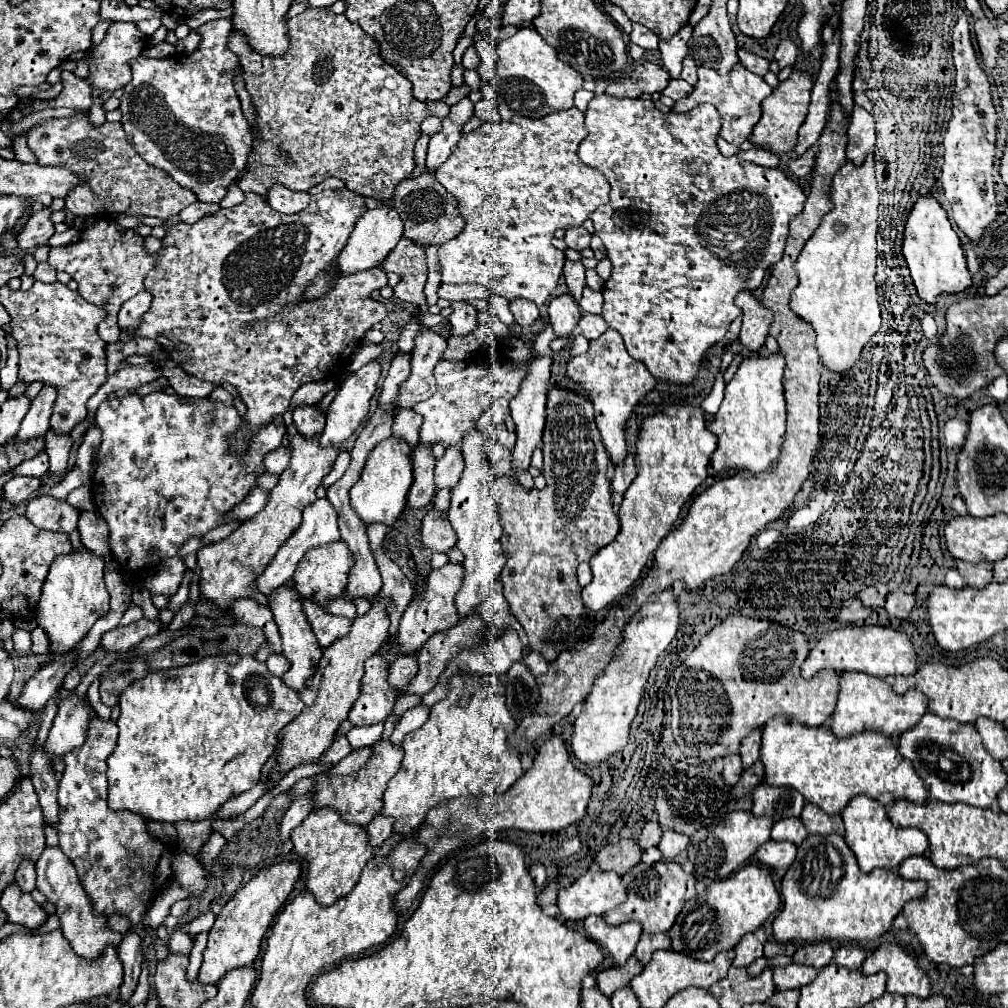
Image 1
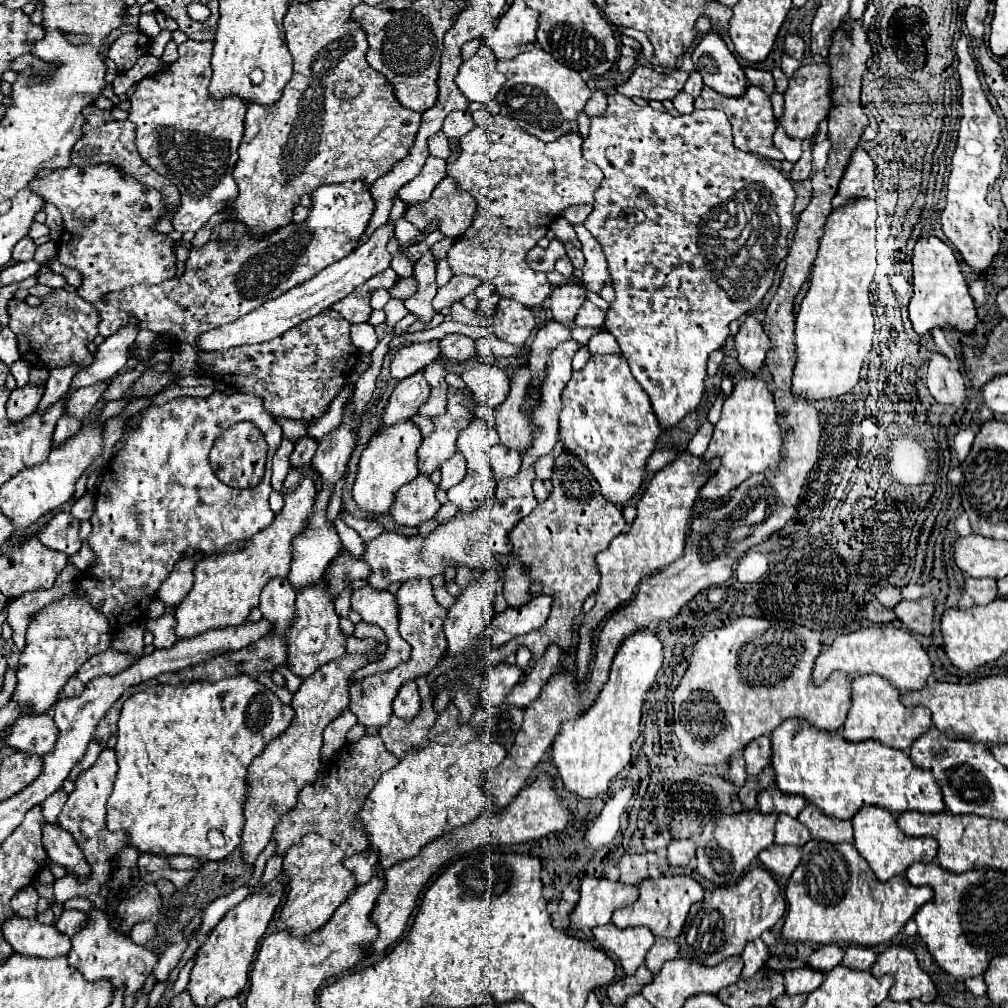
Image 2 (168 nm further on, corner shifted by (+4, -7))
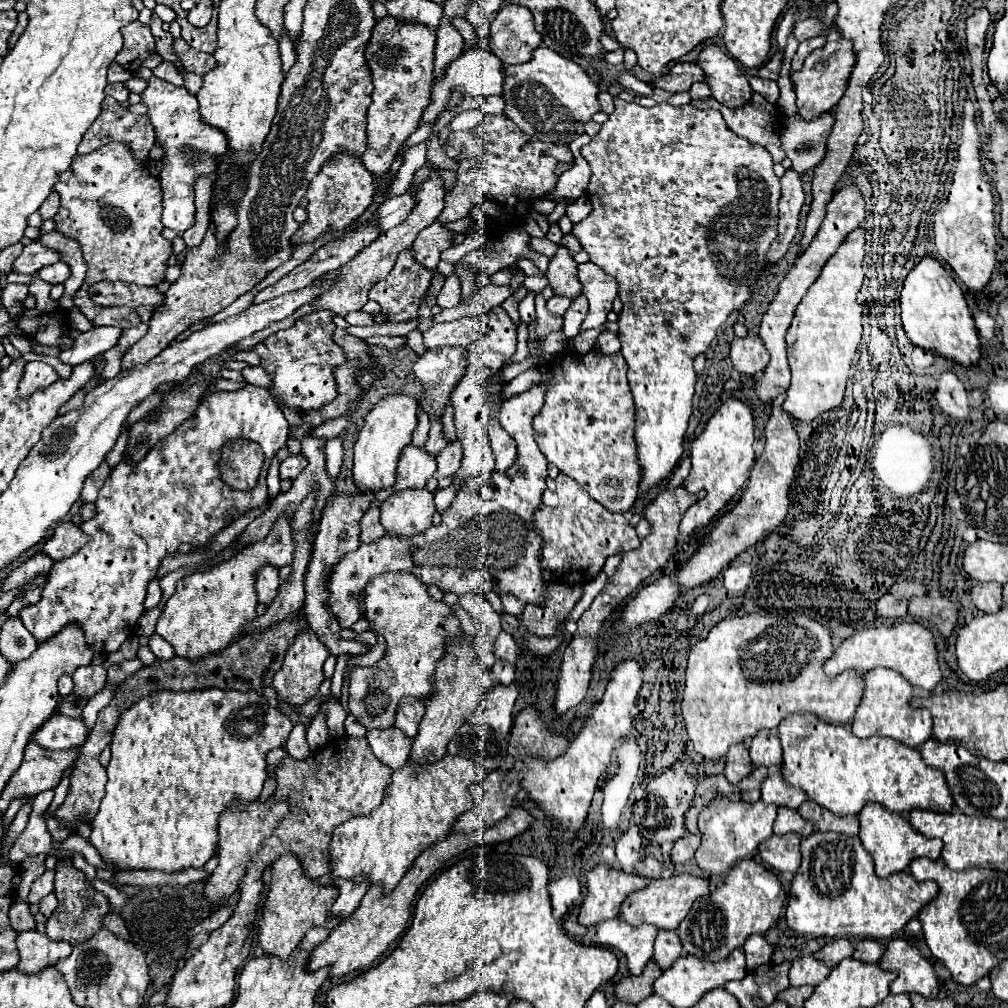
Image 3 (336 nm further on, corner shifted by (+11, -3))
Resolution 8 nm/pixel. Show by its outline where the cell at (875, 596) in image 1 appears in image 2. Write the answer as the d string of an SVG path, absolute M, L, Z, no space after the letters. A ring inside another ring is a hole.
M883 588L881 592L875 594L875 600L877 600L879 604L883 604L885 608L893 608L893 606L901 600L901 594L899 594L897 588Z

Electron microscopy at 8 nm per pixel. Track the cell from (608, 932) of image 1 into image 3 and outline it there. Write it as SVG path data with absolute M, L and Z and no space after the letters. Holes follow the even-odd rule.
M614 918L614 920L600 922L594 930L596 930L598 944L612 950L620 950L626 956L630 974L638 976L644 972L646 964L652 958L654 940L658 936L656 926L650 924L630 926L622 918Z

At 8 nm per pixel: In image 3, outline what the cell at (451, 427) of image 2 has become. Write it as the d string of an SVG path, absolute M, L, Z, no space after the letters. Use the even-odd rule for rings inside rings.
M406 446L406 450L402 450L402 456L398 460L396 484L390 490L380 490L376 494L376 500L384 502L396 492L402 492L408 488L412 490L424 488L426 482L434 476L434 472L436 472L436 460L430 458L430 454L424 454L424 448Z

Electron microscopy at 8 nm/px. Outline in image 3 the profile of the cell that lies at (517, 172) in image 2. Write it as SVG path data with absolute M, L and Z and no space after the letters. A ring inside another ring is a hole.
M484 116L482 124L474 130L452 132L450 142L462 150L462 158L476 158L482 162L484 174L490 180L488 198L494 200L504 212L504 216L500 218L490 218L490 224L482 224L486 240L496 238L500 232L508 228L522 226L526 222L526 212L530 210L532 202L554 190L558 182L554 174L558 162L574 160L568 146L558 146L530 138L506 116Z

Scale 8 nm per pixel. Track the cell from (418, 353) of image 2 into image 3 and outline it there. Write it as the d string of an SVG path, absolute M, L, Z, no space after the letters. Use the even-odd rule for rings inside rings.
M466 316L452 322L442 322L424 334L424 346L428 350L446 346L446 344L468 346L470 342L474 342L474 338L479 337L479 330L480 318L478 316Z

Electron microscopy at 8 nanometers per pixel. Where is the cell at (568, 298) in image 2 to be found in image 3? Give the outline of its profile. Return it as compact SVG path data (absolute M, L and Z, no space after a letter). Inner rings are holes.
M560 248L550 260L548 282L554 288L554 294L566 294L568 298L576 298L582 292L582 284L578 280L578 262L566 248Z

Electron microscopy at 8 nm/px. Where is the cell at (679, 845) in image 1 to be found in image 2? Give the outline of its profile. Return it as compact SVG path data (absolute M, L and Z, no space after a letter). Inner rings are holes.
M671 840L667 846L667 860L671 866L685 866L695 856L695 850L691 840Z

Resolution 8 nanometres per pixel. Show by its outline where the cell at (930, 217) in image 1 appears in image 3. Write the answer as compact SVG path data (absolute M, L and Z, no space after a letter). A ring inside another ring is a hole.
M930 256L922 258L920 264L908 274L900 304L902 304L902 324L906 336L918 348L926 352L934 352L966 368L978 366L982 358L982 350L980 350L980 338L976 326L972 322L972 312L964 300L960 286L934 258Z

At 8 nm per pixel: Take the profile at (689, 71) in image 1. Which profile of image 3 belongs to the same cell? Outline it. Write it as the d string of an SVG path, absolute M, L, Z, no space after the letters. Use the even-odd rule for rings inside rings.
M696 82L696 84L690 88L690 96L692 96L692 100L706 100L706 98L710 98L712 94L710 94L708 84Z

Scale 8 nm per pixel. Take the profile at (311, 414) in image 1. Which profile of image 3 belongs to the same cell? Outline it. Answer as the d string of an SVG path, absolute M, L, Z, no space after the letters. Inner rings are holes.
M292 454L292 456L288 456L288 458L280 464L280 478L282 478L282 480L286 480L286 478L288 478L288 480L294 480L294 478L306 468L306 464L308 464L308 462L306 462L306 458L304 458L302 454L298 454L298 456Z

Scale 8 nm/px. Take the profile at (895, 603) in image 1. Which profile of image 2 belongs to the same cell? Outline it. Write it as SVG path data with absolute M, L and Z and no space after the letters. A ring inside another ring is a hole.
M919 598L919 600L901 600L893 608L897 620L901 620L909 630L917 634L931 634L931 620L933 620L933 600Z

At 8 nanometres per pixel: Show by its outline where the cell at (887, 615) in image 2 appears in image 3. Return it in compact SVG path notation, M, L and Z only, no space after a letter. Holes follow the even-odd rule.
M886 594L878 600L876 608L878 608L878 614L884 618L904 618L908 614L908 600Z

